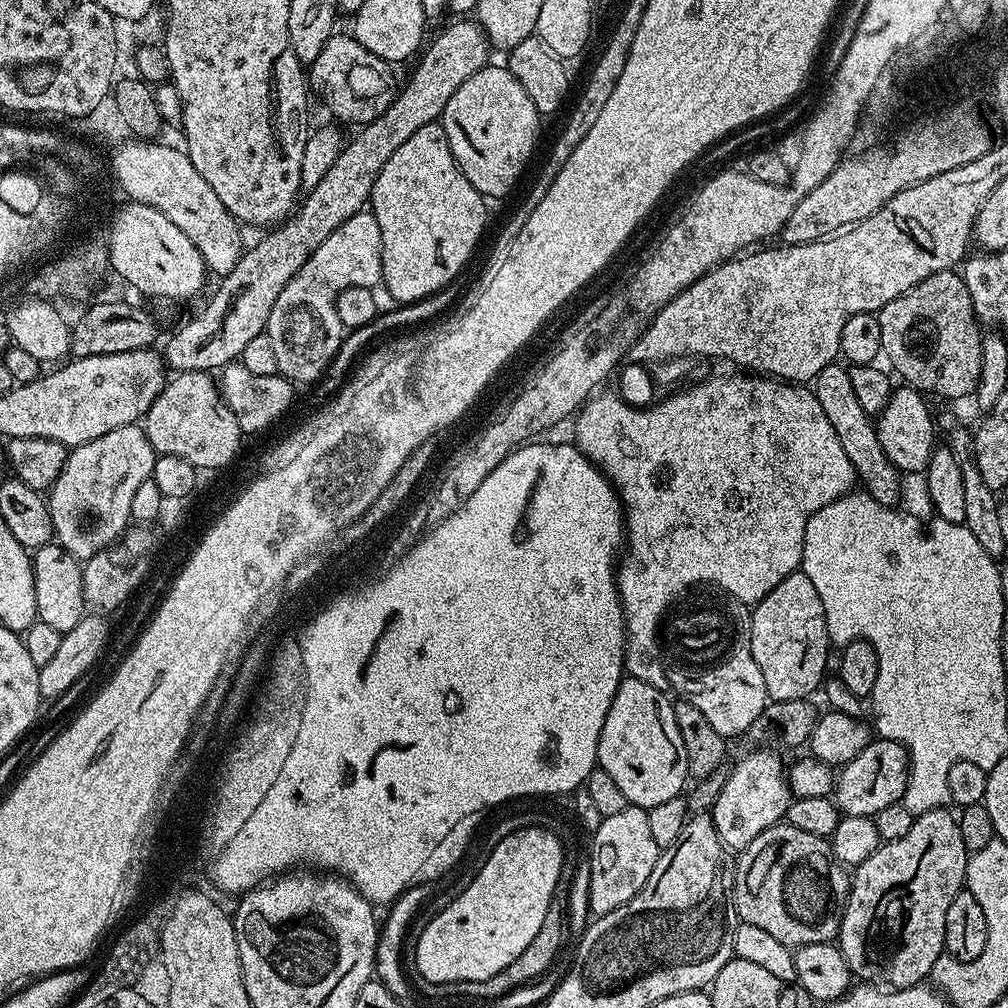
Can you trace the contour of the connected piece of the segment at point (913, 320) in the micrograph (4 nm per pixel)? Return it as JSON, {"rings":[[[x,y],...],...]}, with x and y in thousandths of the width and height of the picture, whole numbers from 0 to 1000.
{"rings":[[[951,269],[923,272],[923,276],[911,280],[911,284],[887,296],[887,300],[879,300],[879,304],[872,308],[871,316],[875,323],[873,344],[886,360],[888,372],[894,373],[898,382],[914,391],[930,389],[940,397],[952,397],[955,393],[963,394],[967,390],[971,368],[974,367],[974,325],[968,316],[962,288],[958,288],[958,280]]]}

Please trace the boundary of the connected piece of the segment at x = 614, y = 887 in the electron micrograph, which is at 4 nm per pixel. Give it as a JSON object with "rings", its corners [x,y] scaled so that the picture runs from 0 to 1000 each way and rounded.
{"rings":[[[630,800],[598,811],[585,831],[587,862],[583,865],[583,901],[588,910],[593,910],[625,895],[625,891],[641,879],[641,871],[645,871],[645,863],[649,863],[657,842],[645,831],[643,803]]]}

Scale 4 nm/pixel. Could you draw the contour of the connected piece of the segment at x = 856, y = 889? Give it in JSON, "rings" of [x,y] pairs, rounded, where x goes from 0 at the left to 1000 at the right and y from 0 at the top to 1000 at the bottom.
{"rings":[[[939,801],[928,802],[908,811],[901,826],[896,831],[874,836],[873,841],[859,855],[848,858],[843,869],[841,892],[833,906],[833,924],[831,939],[835,950],[839,950],[839,958],[846,969],[861,970],[865,960],[861,957],[861,933],[865,933],[873,925],[873,917],[881,924],[885,932],[885,945],[881,948],[881,957],[877,960],[877,968],[886,981],[906,980],[909,976],[918,975],[927,962],[927,954],[938,944],[938,903],[942,903],[942,895],[957,880],[957,869],[962,847],[958,843],[958,835],[954,835],[952,814],[947,809],[940,807]]]}

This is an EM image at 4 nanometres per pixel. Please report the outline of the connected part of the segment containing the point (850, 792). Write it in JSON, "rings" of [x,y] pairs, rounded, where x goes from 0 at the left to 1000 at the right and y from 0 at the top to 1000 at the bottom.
{"rings":[[[866,733],[851,752],[832,763],[827,774],[829,801],[839,810],[871,808],[878,800],[894,797],[901,779],[901,743],[891,734]]]}

